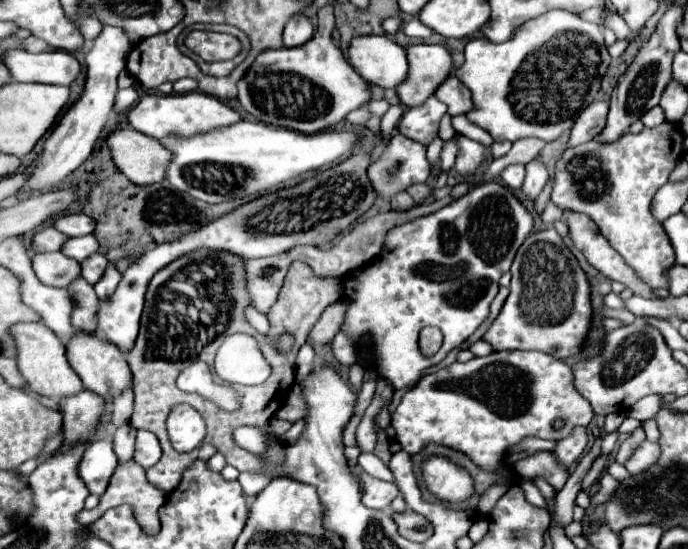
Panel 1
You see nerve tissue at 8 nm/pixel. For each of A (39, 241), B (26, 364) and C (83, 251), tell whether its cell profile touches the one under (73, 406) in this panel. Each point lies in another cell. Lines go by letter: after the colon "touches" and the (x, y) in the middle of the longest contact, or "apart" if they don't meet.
A: apart
B: touches (72, 395)
C: apart

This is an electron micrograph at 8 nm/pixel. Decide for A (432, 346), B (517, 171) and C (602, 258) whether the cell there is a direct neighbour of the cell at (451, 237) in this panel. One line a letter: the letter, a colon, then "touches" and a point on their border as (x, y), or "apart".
A: touches (441, 342)
B: touches (507, 187)
C: apart

